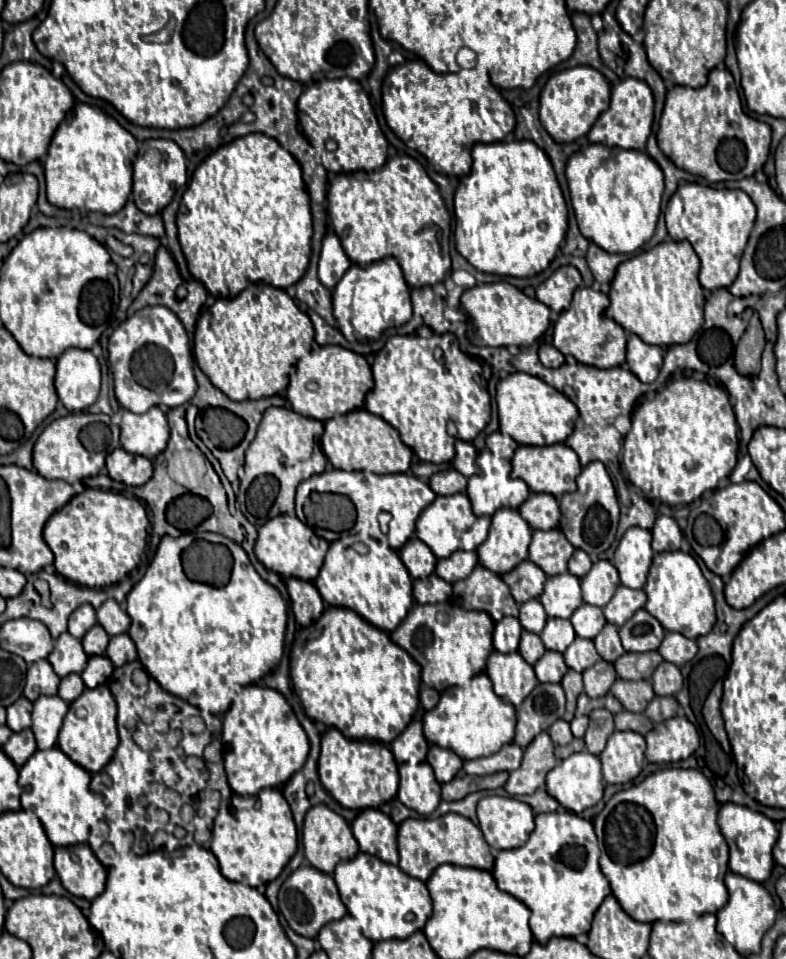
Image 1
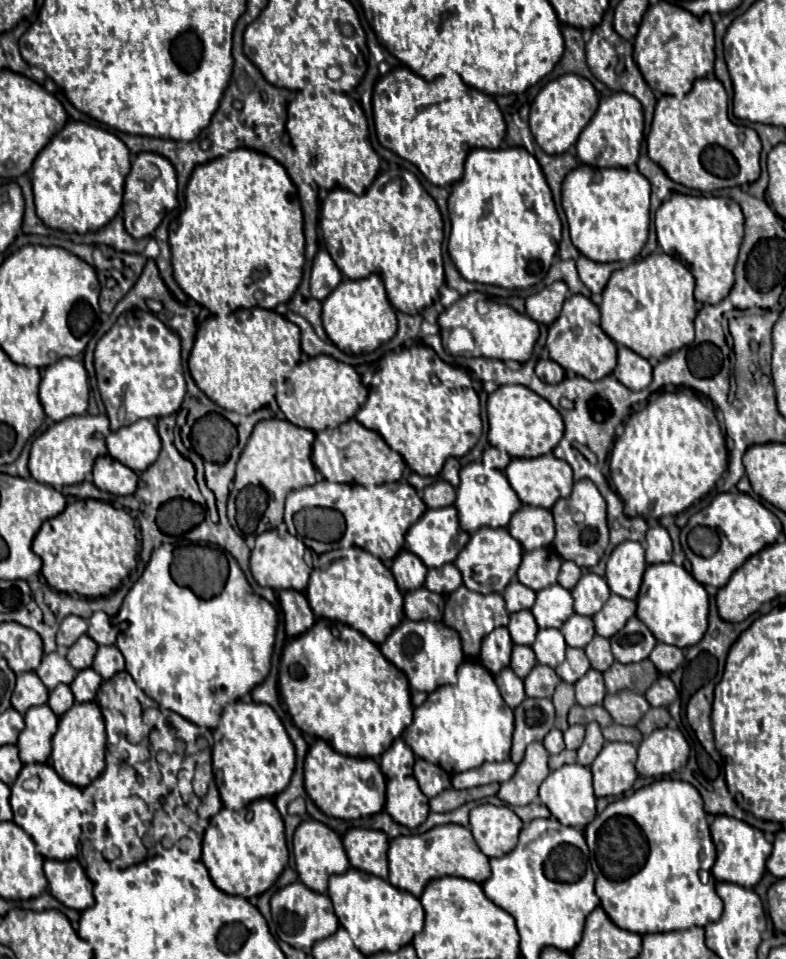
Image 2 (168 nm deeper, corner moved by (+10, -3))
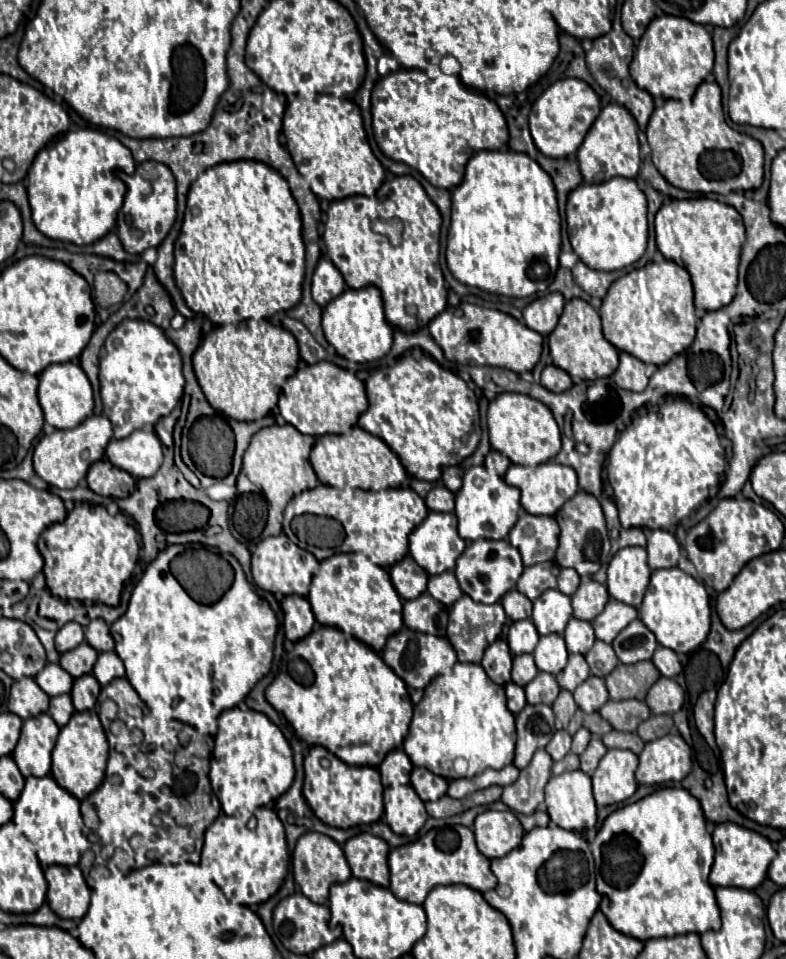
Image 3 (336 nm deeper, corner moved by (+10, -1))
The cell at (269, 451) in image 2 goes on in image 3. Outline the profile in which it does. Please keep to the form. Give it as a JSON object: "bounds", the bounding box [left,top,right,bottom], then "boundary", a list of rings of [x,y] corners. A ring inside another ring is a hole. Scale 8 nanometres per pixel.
{"bounds":[238,425,318,535],"boundary":[[[272,425],[260,429],[256,437],[252,437],[250,447],[244,453],[244,465],[238,475],[238,493],[248,495],[256,493],[262,495],[266,501],[266,521],[258,527],[258,531],[274,531],[278,529],[278,535],[282,533],[282,520],[286,503],[300,495],[306,489],[314,489],[318,485],[318,477],[308,461],[308,455],[312,451],[314,437],[302,435],[292,425]]]}

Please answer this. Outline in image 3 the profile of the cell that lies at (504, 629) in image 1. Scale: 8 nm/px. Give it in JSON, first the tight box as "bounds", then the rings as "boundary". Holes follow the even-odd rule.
{"bounds":[480,639,512,685],"boundary":[[[504,639],[494,641],[482,657],[480,663],[486,671],[486,675],[496,683],[496,685],[506,685],[510,681],[510,669],[512,669],[512,653],[508,649],[508,643]]]}

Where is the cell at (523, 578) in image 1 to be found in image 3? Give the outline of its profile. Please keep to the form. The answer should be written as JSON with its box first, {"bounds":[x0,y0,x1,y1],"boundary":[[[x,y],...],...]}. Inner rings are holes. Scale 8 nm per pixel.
{"bounds":[500,589,532,621],"boundary":[[[516,589],[508,591],[500,603],[504,605],[504,611],[512,621],[522,621],[532,615],[532,601],[528,601],[528,597],[518,593]]]}

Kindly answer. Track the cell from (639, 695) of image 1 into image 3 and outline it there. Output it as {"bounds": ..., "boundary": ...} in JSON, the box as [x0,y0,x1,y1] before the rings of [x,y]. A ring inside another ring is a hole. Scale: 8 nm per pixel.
{"bounds":[600,699,650,733],"boundary":[[[626,699],[626,701],[608,701],[600,715],[616,729],[624,733],[634,733],[642,721],[650,717],[650,709],[644,701]]]}

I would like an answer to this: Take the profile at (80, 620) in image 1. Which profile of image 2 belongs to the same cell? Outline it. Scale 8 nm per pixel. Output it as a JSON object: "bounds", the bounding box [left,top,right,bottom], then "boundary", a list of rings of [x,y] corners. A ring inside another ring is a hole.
{"bounds":[56,615,88,647],"boundary":[[[68,615],[64,617],[64,621],[60,623],[60,629],[58,629],[58,635],[56,635],[56,641],[58,641],[58,647],[70,647],[80,635],[84,635],[88,629],[86,621],[78,615]]]}

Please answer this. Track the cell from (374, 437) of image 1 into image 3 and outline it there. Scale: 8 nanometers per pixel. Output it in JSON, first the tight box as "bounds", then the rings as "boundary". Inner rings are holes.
{"bounds":[310,427,408,491],"boundary":[[[352,427],[352,431],[346,435],[318,437],[310,453],[310,463],[320,483],[330,487],[350,485],[366,491],[380,491],[380,489],[400,487],[408,479],[408,473],[400,465],[396,453],[392,453],[392,449],[388,449],[388,445],[380,437],[374,437],[360,427]]]}

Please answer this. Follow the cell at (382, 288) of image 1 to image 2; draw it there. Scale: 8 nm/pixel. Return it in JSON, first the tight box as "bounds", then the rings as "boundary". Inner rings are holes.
{"bounds":[322,273,398,353],"boundary":[[[378,273],[364,279],[342,279],[340,285],[322,301],[322,324],[330,341],[344,353],[374,351],[378,345],[392,339],[398,329],[398,319],[388,301],[384,281]]]}

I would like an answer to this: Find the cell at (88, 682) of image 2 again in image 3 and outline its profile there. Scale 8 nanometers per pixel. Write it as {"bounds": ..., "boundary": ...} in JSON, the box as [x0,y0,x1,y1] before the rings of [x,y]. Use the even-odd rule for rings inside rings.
{"bounds":[72,675,100,711],"boundary":[[[84,675],[78,677],[74,681],[74,689],[72,689],[72,701],[76,711],[90,711],[96,705],[96,697],[100,695],[100,683],[92,677],[92,675]]]}

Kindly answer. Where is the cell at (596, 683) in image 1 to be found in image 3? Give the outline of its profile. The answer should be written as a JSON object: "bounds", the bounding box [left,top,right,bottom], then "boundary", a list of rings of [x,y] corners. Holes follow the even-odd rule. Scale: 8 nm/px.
{"bounds":[574,675,608,713],"boundary":[[[590,675],[588,681],[584,681],[576,691],[574,691],[574,701],[584,713],[594,713],[598,711],[606,701],[608,701],[608,691],[604,685],[602,677]]]}

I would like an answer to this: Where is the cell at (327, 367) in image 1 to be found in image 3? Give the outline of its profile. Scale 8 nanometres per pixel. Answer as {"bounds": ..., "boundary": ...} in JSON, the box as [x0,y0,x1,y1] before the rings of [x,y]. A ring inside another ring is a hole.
{"bounds":[278,361,368,437],"boundary":[[[320,361],[316,365],[304,365],[298,373],[288,379],[278,407],[282,407],[282,417],[286,423],[294,425],[300,433],[320,437],[320,435],[342,435],[356,427],[358,417],[368,407],[364,383],[346,369]]]}

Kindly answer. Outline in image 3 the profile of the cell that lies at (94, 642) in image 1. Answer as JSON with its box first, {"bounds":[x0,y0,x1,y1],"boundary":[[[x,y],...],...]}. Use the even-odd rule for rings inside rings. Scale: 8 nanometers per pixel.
{"bounds":[60,643,98,679],"boundary":[[[80,643],[76,649],[60,657],[60,667],[76,679],[82,675],[90,675],[96,659],[98,659],[98,653],[88,643]]]}

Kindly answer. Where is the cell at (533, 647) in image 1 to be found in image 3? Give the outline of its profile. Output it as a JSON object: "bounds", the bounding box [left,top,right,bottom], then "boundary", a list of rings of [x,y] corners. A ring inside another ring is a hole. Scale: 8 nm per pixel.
{"bounds":[512,655,538,687],"boundary":[[[520,655],[520,657],[514,657],[512,681],[514,681],[516,685],[524,687],[524,685],[528,685],[536,675],[538,675],[538,667],[536,667],[532,655]]]}

